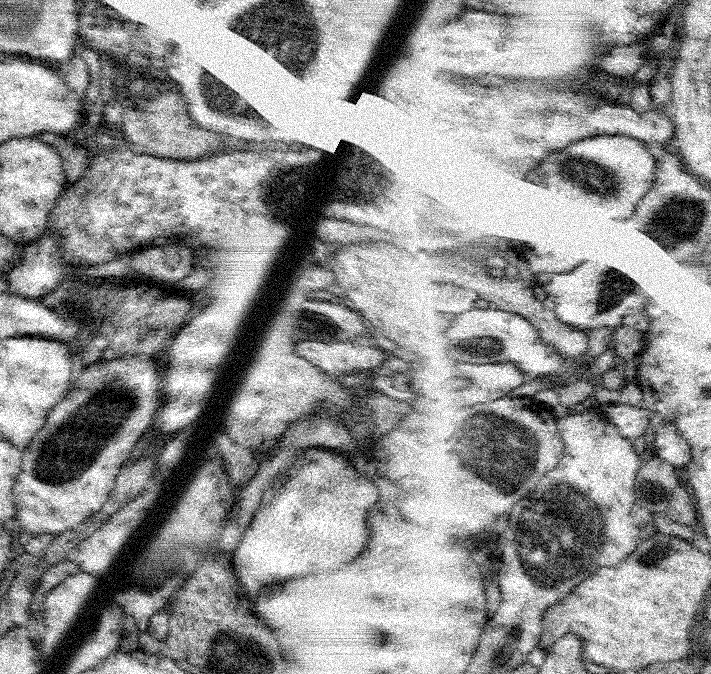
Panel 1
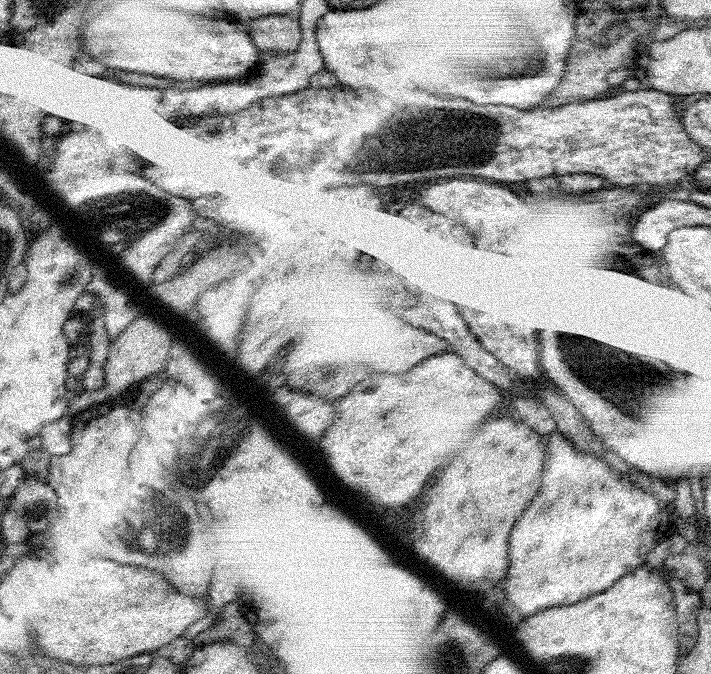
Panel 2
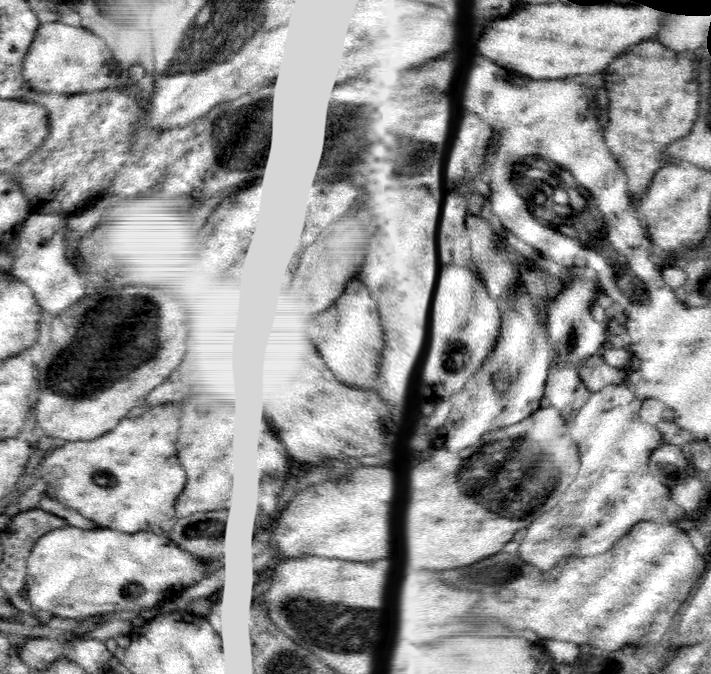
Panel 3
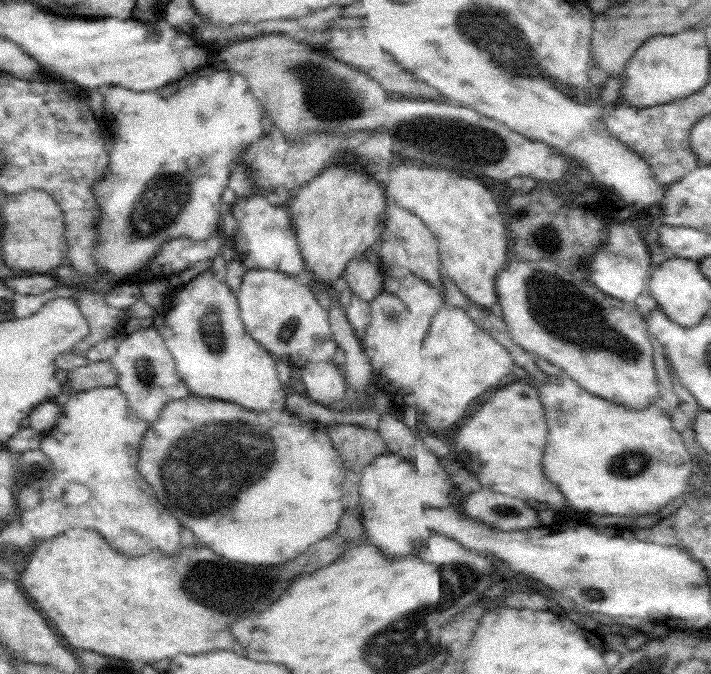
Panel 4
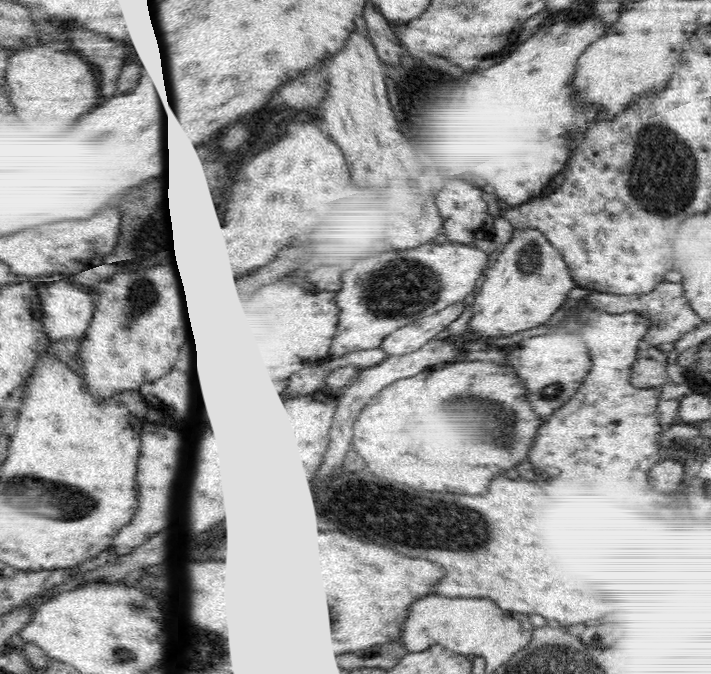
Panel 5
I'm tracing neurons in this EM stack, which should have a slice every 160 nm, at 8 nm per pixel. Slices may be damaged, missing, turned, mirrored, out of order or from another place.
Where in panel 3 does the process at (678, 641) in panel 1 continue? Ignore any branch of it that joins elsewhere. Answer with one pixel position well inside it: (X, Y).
(627, 595)

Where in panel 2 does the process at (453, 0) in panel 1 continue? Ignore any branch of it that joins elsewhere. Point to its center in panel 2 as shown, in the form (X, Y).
(273, 33)

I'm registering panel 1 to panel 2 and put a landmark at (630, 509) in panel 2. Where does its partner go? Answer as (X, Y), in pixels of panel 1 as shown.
(90, 538)

